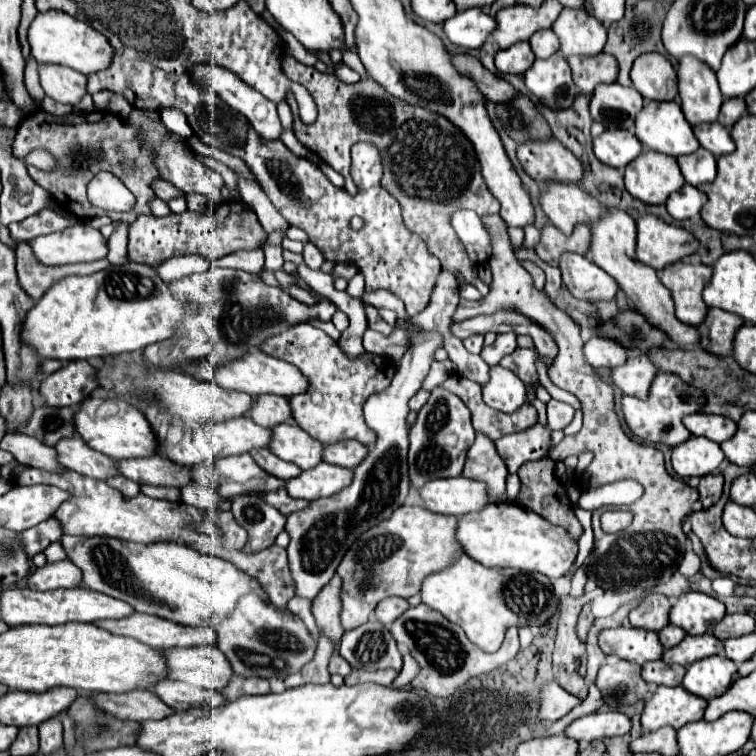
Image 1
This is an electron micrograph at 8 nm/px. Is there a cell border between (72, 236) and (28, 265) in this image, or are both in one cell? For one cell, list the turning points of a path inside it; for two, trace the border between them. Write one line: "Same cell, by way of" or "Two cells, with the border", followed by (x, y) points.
Two cells, with the border (28, 242), (35, 259), (38, 259), (39, 263), (46, 266), (85, 264), (105, 259)

